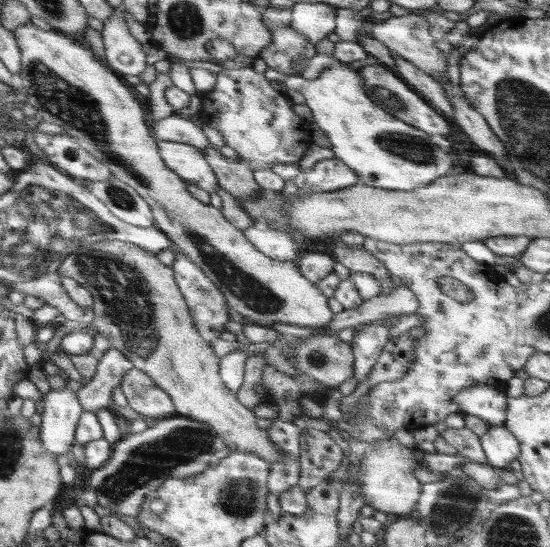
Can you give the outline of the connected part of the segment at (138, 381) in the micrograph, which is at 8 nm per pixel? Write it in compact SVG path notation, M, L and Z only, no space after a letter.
M130 369L119 384L128 404L144 416L162 419L175 416L175 408L170 396L140 369Z

